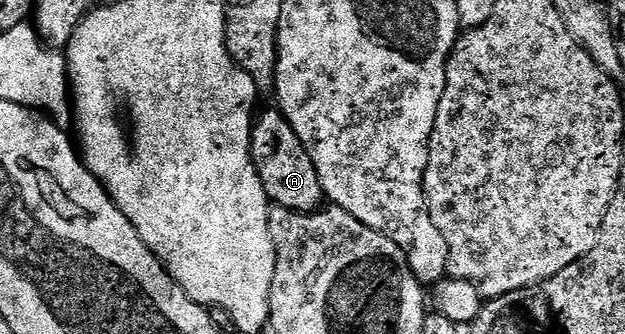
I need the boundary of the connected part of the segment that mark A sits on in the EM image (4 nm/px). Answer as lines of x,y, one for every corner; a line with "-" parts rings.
273,108
258,117
252,130
251,150
268,201
281,208
291,208
294,212
314,212
324,203
321,178
311,160
310,149
280,109

